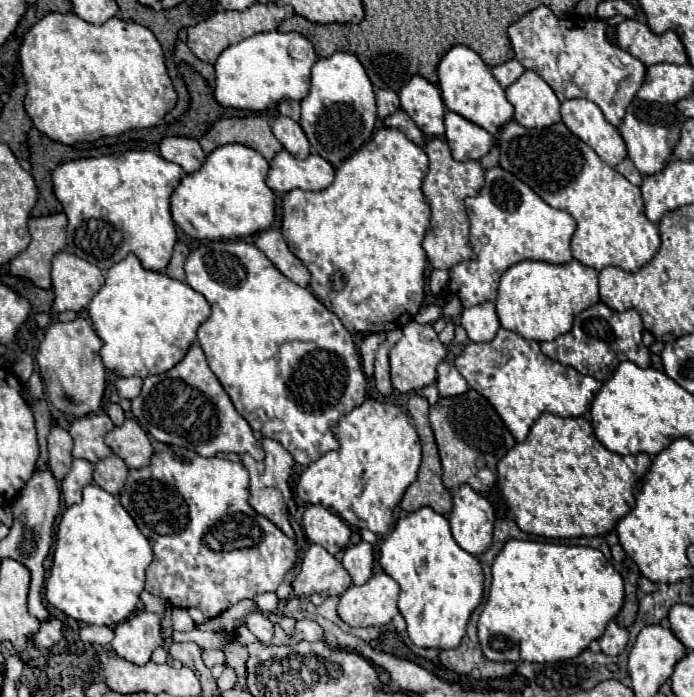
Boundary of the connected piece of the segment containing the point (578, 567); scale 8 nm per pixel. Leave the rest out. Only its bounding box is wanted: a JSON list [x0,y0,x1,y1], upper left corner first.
[478,540,624,662]

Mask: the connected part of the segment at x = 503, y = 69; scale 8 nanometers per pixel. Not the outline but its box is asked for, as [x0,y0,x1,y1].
[492,58,526,88]

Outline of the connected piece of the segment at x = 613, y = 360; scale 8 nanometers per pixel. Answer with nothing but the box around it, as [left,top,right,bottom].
[540,302,650,382]

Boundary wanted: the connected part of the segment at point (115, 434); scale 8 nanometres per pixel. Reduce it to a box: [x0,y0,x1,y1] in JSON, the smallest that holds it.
[106,418,154,470]

